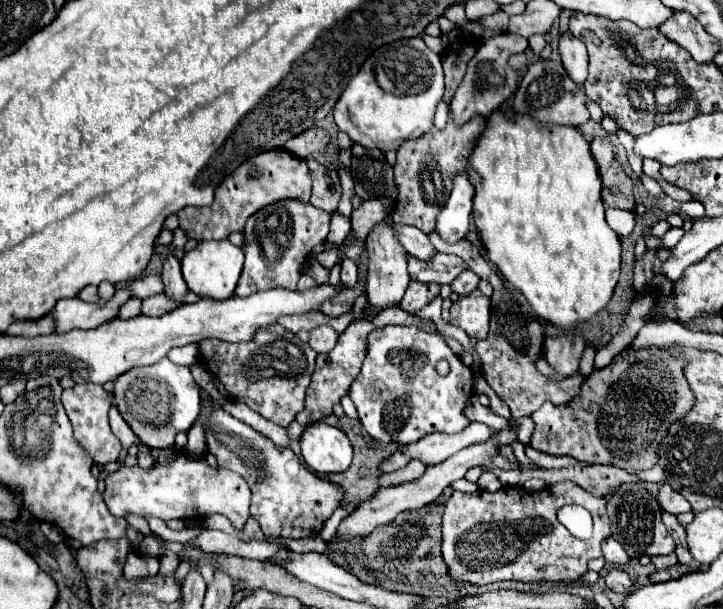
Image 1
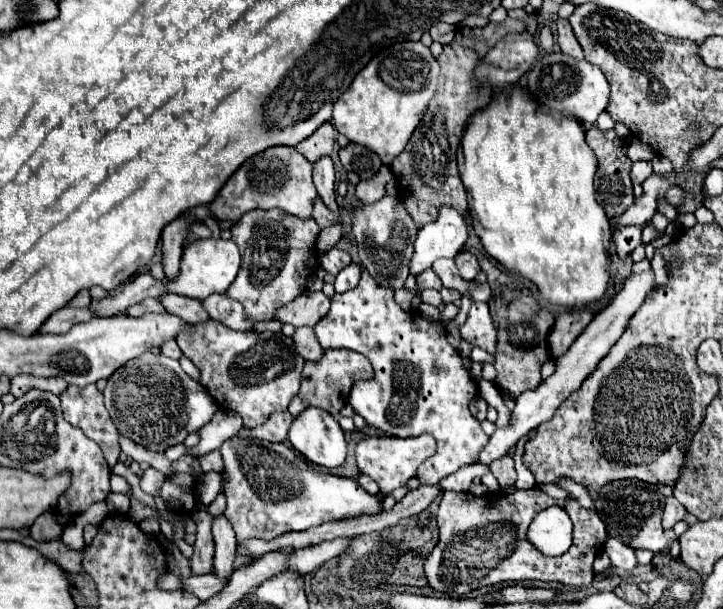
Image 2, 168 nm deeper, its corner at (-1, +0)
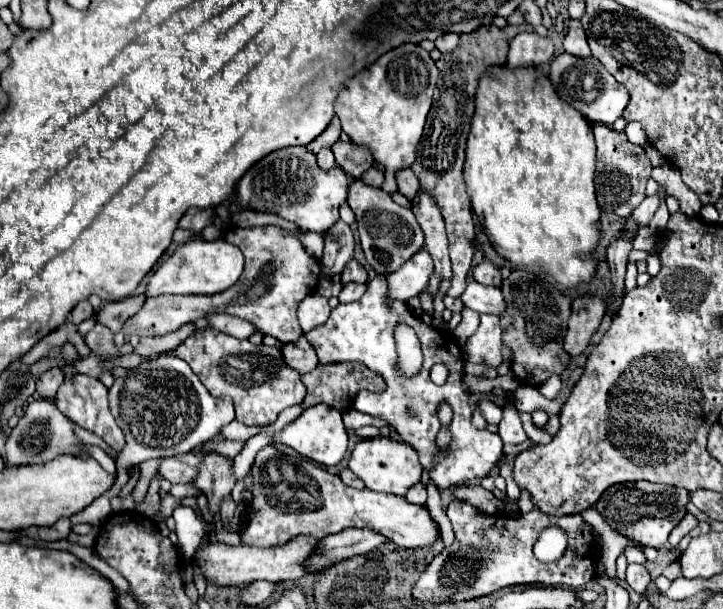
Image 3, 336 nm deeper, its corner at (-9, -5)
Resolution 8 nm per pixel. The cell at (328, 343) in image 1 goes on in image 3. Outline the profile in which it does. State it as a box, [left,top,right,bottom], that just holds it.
[282,336,318,374]

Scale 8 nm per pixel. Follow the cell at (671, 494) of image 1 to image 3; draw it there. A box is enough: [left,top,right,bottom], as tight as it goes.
[668,512,698,548]

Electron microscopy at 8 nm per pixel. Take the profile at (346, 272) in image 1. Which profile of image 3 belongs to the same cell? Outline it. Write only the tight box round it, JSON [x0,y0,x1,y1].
[340,282,366,302]

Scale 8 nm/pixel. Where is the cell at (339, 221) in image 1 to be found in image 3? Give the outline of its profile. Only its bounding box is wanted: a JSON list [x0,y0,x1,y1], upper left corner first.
[316,148,336,172]

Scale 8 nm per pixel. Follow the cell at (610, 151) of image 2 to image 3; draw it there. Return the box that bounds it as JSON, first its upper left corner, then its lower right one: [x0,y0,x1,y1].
[594,126,650,218]

